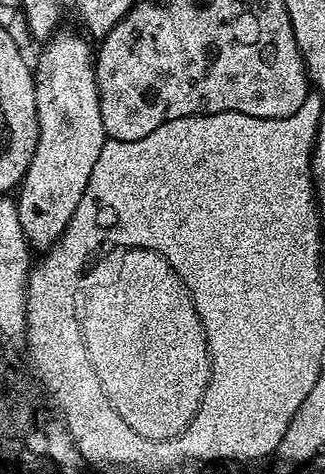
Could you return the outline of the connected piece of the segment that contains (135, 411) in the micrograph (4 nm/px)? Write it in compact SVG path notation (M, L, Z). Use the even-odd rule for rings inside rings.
M125 245L107 251L110 251L107 255L99 254L89 264L88 270L76 284L74 308L78 314L78 330L84 341L86 358L90 360L96 377L100 377L100 389L104 389L104 397L108 397L112 409L116 409L116 413L120 413L120 417L124 417L128 429L132 429L136 433L140 433L140 437L152 441L175 439L190 424L194 414L198 412L198 406L204 397L206 386L210 380L210 350L206 344L202 318L196 313L196 305L192 301L189 289L186 287L185 278L175 271L171 263L159 251L149 251L143 247L128 247Z

